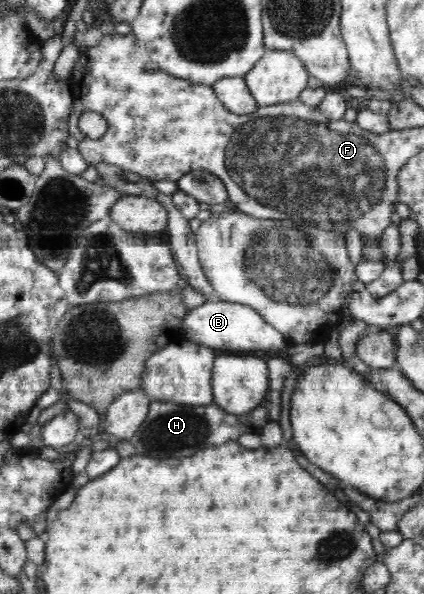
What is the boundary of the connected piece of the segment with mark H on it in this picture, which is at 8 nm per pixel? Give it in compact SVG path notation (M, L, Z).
M269 383L265 400L253 410L250 410L248 413L243 413L242 415L228 413L214 403L210 405L188 405L174 402L152 401L146 419L138 428L138 432L134 433L134 436L130 437L129 440L134 444L138 455L146 455L146 457L154 457L154 459L168 459L168 457L180 459L180 457L190 457L190 455L194 455L194 453L198 453L198 451L202 451L202 449L206 449L206 447L222 445L222 443L228 443L228 441L237 441L240 436L247 433L260 435L264 425L272 421L270 419L268 405L266 404L268 403L268 397L270 397Z

